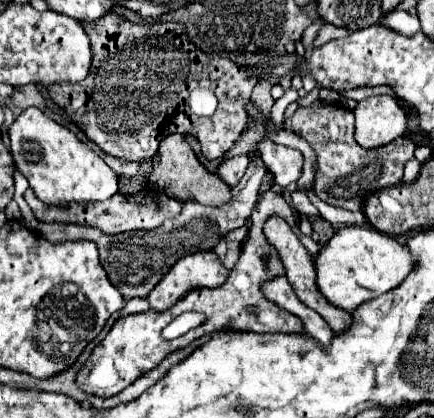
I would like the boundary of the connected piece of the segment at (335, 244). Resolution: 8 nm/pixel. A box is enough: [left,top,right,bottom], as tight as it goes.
[315,226,415,312]

